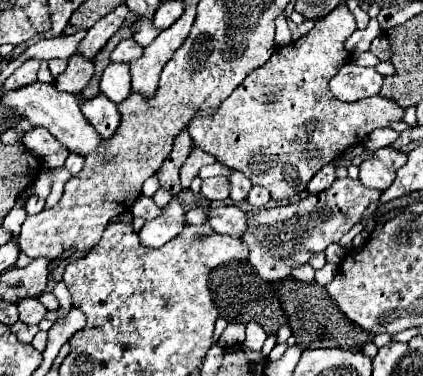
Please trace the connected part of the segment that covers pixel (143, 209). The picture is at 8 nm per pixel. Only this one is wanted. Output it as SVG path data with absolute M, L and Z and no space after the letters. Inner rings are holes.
M139 196L139 200L133 204L131 212L133 212L133 216L141 216L141 218L145 218L145 220L147 220L147 218L155 218L155 216L159 216L161 208L159 208L159 206L155 206L153 198Z

